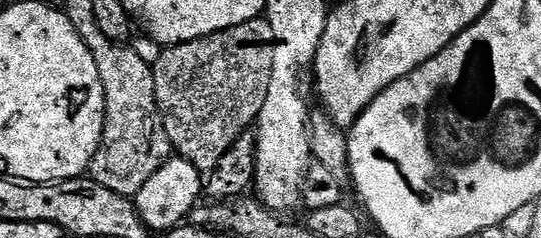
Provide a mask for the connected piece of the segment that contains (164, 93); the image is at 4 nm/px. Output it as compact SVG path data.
M262 16L252 18L235 28L227 28L223 32L215 32L206 38L196 38L190 42L180 42L178 46L170 46L162 53L160 60L153 65L153 75L155 76L155 96L161 109L161 119L165 122L169 142L173 145L174 151L180 157L186 158L196 170L202 172L211 172L227 156L227 152L239 140L241 134L246 133L256 123L257 117L261 114L263 100L267 100L267 92L271 88L271 72L273 71L273 29L269 23L268 17Z

